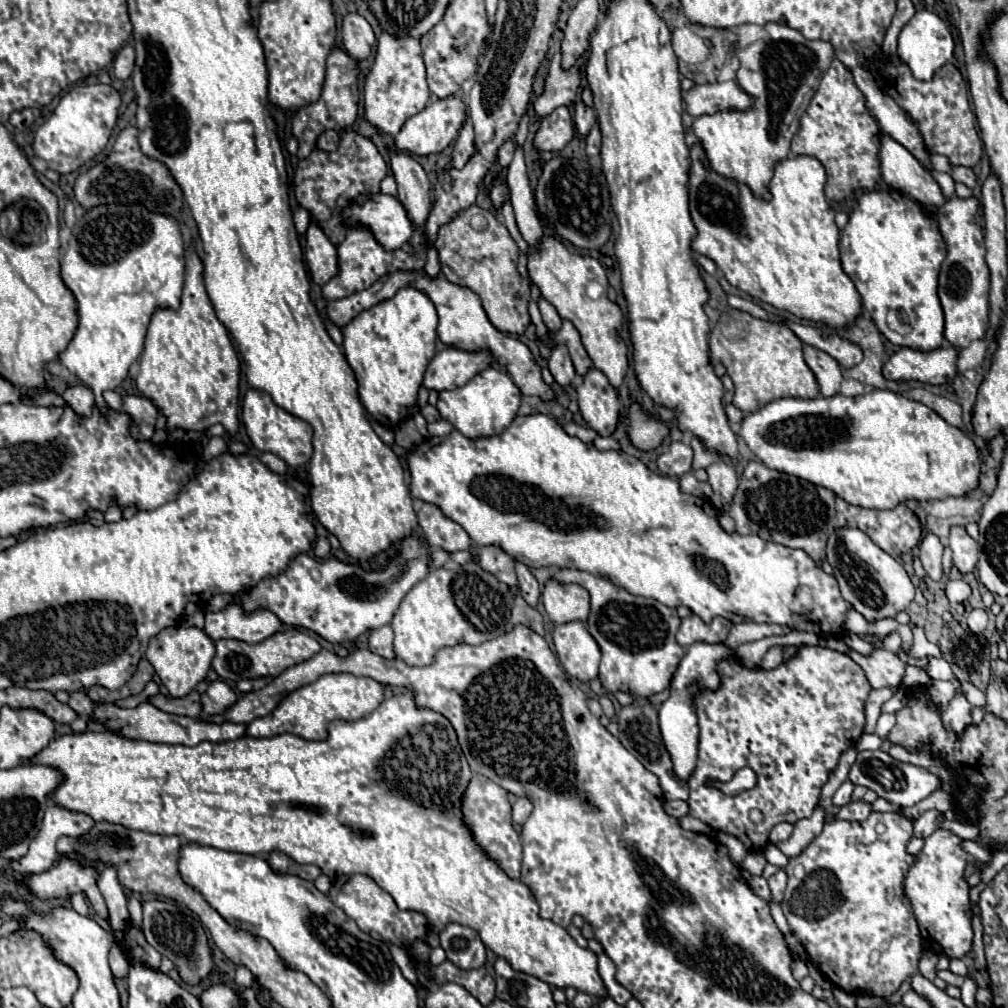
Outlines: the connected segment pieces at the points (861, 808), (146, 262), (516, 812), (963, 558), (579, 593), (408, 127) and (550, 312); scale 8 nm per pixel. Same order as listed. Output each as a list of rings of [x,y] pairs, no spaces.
[[[855,801],[855,803],[849,803],[845,807],[841,807],[837,819],[847,819],[847,821],[863,821],[867,819],[871,813],[871,805],[863,803],[863,801]]]
[[[99,205],[79,215],[73,229],[69,249],[61,257],[61,279],[77,301],[79,325],[69,341],[67,349],[59,353],[59,363],[93,389],[95,401],[107,409],[101,393],[105,389],[117,389],[127,377],[129,365],[143,353],[143,341],[147,325],[155,309],[179,307],[183,289],[183,239],[175,217],[155,215],[143,205]]]
[[[519,797],[515,803],[513,803],[513,813],[511,813],[511,819],[515,825],[523,825],[531,813],[533,805],[527,797]]]
[[[953,527],[953,529],[951,529],[949,547],[951,547],[951,551],[953,551],[953,565],[955,565],[961,573],[971,573],[971,571],[975,571],[979,549],[981,548],[975,539],[971,539],[971,537],[967,535],[965,527]]]
[[[549,579],[543,591],[543,603],[549,619],[555,625],[569,621],[587,621],[589,593],[581,585],[561,585]]]
[[[459,97],[435,99],[423,111],[419,111],[409,121],[405,121],[405,125],[401,127],[401,131],[395,137],[395,149],[401,151],[401,153],[409,153],[409,155],[439,153],[457,137],[465,117],[467,117],[465,115],[465,105],[461,103]]]
[[[541,299],[541,301],[539,301],[539,311],[541,317],[543,317],[543,323],[547,325],[549,331],[557,331],[557,329],[561,329],[561,317],[559,317],[557,309],[555,309],[551,303],[547,303],[545,299]]]

